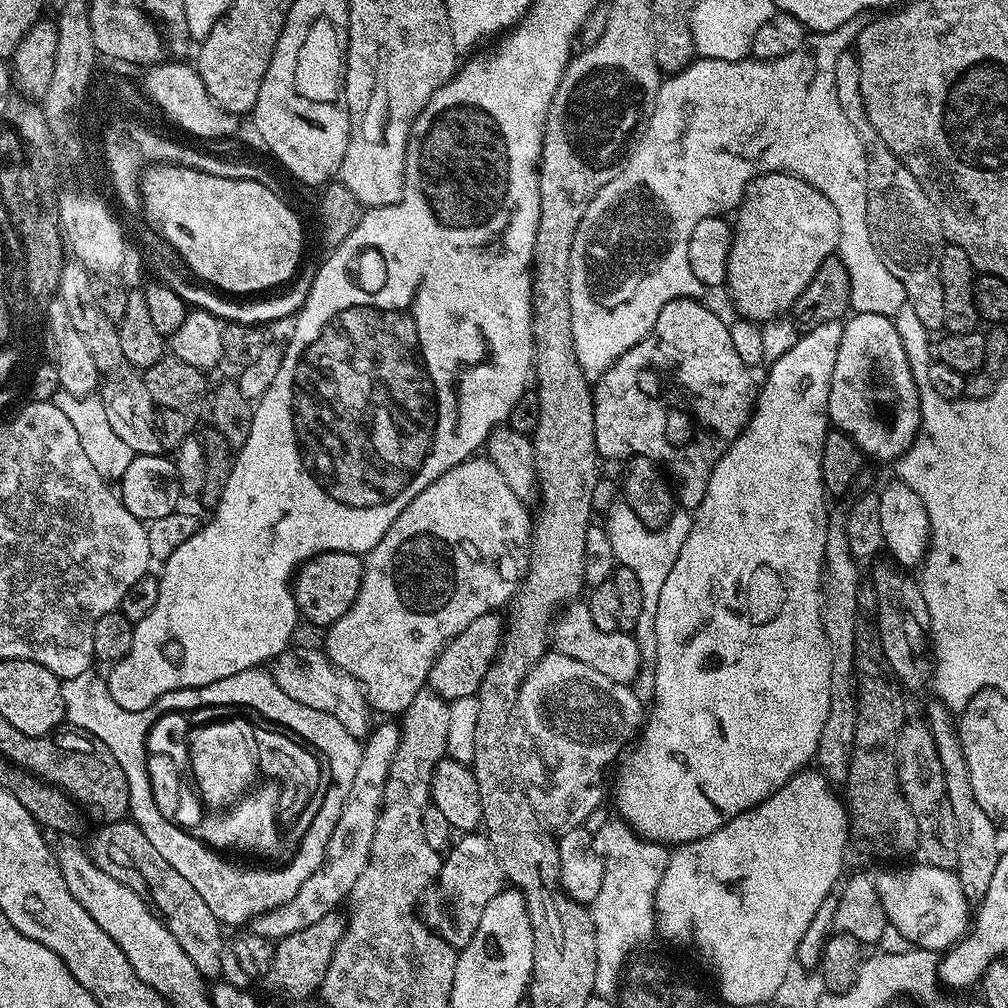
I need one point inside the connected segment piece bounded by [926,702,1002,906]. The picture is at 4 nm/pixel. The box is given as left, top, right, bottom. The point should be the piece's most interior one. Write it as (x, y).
(978, 855)

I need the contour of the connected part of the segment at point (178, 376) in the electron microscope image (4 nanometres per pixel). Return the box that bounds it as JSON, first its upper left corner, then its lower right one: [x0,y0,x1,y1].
[143,354,210,450]

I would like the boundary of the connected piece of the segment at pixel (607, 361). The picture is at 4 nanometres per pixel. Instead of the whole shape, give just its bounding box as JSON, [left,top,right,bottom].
[570,19,868,382]

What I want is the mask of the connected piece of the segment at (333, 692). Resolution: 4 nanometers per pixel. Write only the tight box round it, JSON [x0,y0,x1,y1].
[270,647,374,741]

